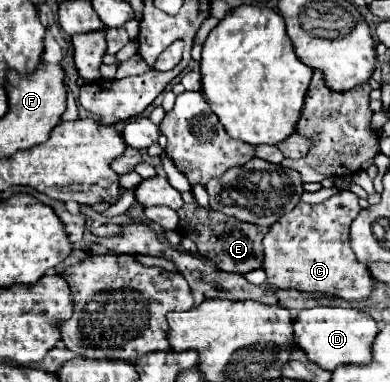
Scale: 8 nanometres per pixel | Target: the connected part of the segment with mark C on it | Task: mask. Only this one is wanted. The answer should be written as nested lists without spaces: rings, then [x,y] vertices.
[[[342,190],[314,206],[300,202],[292,212],[278,218],[278,222],[270,226],[268,234],[262,240],[262,244],[264,244],[262,268],[268,276],[268,284],[274,288],[294,288],[300,292],[328,294],[328,296],[338,296],[338,298],[354,300],[354,302],[368,298],[370,292],[374,290],[374,278],[370,276],[368,266],[360,264],[356,260],[352,246],[350,246],[350,222],[358,216],[358,212],[360,212],[358,196],[350,190]]]

